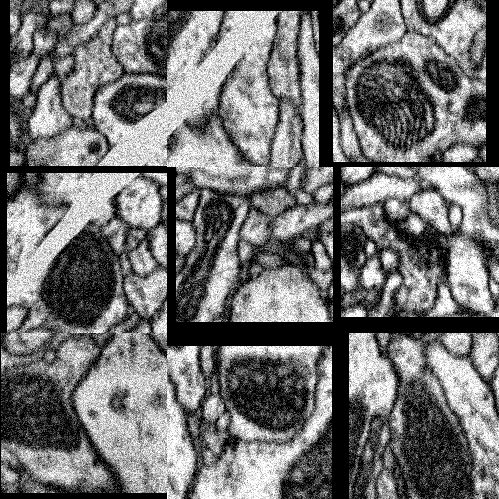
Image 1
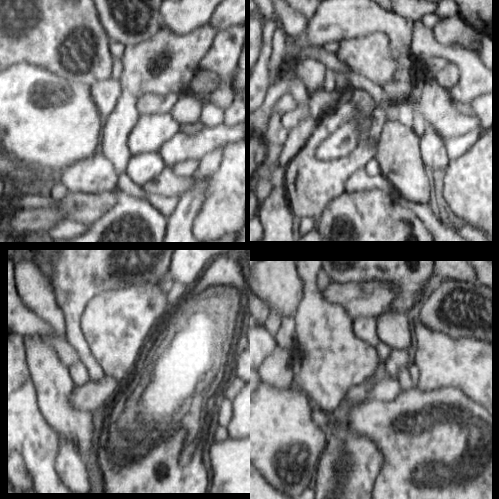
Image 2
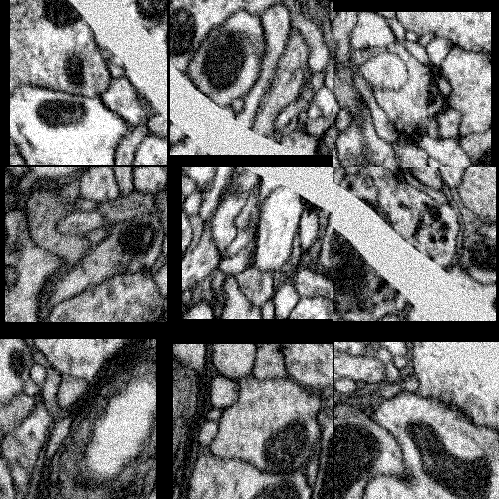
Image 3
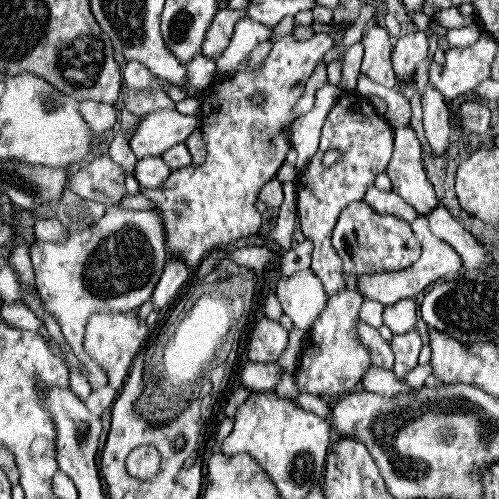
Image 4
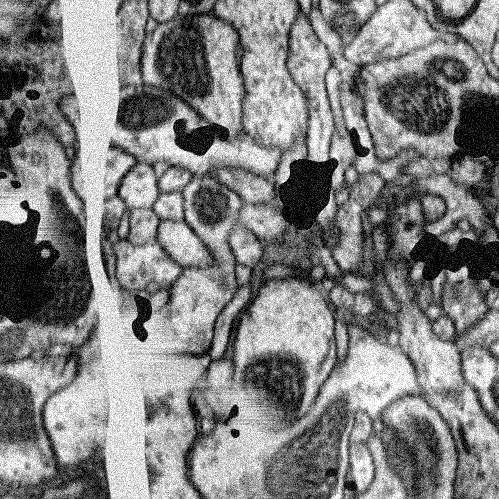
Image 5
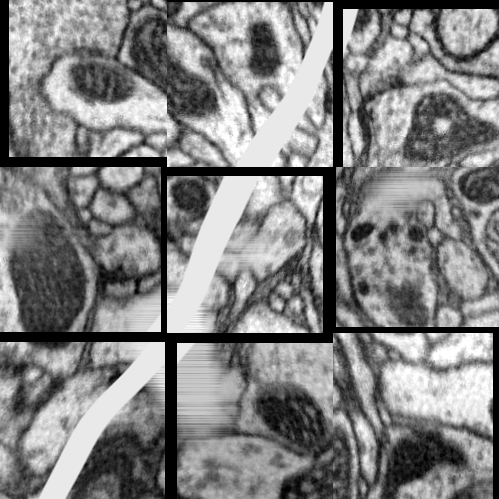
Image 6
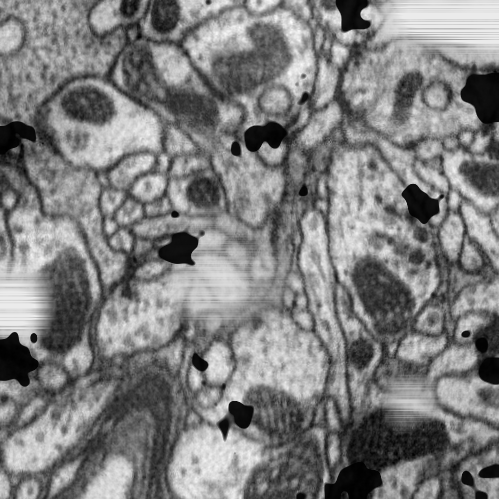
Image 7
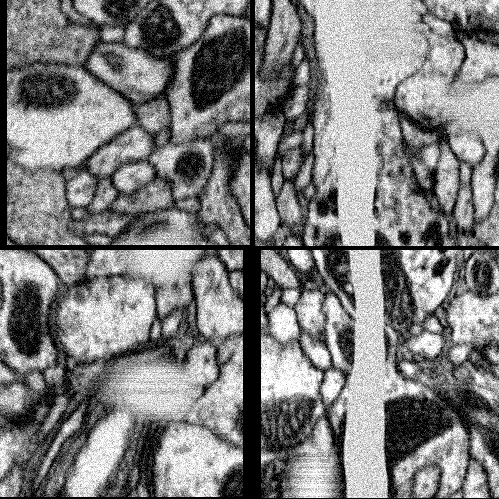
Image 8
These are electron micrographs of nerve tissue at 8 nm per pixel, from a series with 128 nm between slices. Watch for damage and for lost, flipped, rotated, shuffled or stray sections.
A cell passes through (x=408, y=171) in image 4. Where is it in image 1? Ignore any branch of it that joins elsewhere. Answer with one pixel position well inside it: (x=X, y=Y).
(x=430, y=205)

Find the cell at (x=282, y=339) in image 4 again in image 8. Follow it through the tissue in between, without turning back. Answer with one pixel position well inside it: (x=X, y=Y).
(x=222, y=316)

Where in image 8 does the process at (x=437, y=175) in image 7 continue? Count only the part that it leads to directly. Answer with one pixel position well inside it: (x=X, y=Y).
(x=428, y=155)

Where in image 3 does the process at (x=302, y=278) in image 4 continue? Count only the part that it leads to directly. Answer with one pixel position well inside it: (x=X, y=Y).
(x=280, y=215)

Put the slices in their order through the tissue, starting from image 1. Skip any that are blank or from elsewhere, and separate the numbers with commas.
1, 5, 6, 7, 8, 3, 2, 4

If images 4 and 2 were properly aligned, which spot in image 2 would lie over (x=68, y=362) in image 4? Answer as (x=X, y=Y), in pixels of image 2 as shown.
(x=75, y=355)

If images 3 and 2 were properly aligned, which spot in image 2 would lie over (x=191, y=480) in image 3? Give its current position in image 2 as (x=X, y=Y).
(x=201, y=450)

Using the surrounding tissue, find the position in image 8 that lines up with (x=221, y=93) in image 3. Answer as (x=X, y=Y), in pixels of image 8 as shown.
(x=200, y=110)

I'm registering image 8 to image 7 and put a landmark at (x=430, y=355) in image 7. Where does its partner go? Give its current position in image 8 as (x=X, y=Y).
(x=450, y=352)

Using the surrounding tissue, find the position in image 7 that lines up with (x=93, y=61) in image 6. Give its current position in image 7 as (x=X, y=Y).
(x=98, y=89)

